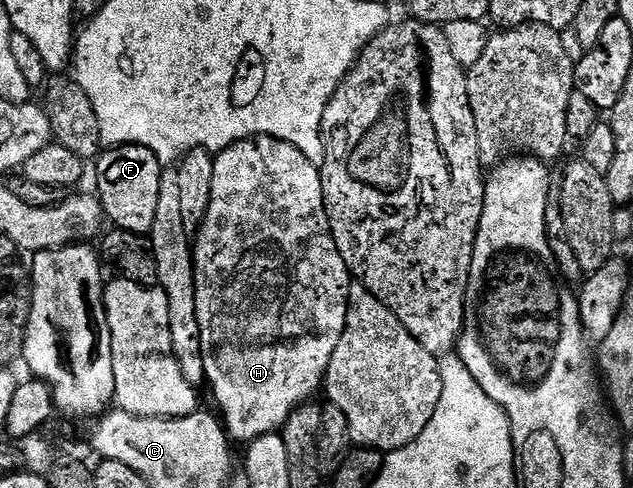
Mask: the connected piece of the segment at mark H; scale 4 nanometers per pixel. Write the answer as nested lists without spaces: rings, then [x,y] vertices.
[[[263,134],[232,144],[227,150],[217,151],[212,176],[212,204],[208,204],[208,212],[193,239],[192,249],[194,251],[196,320],[200,320],[204,372],[208,387],[210,386],[215,400],[218,401],[217,409],[220,411],[226,433],[235,443],[242,442],[241,444],[255,442],[260,436],[277,434],[288,420],[288,416],[292,416],[295,408],[307,405],[313,399],[310,397],[317,390],[319,393],[323,389],[328,364],[332,360],[332,352],[336,352],[336,344],[340,344],[340,336],[344,336],[344,324],[348,320],[352,275],[330,230],[319,167],[314,166],[312,160],[308,160],[308,156],[304,156],[304,152],[300,152],[292,144]]]

